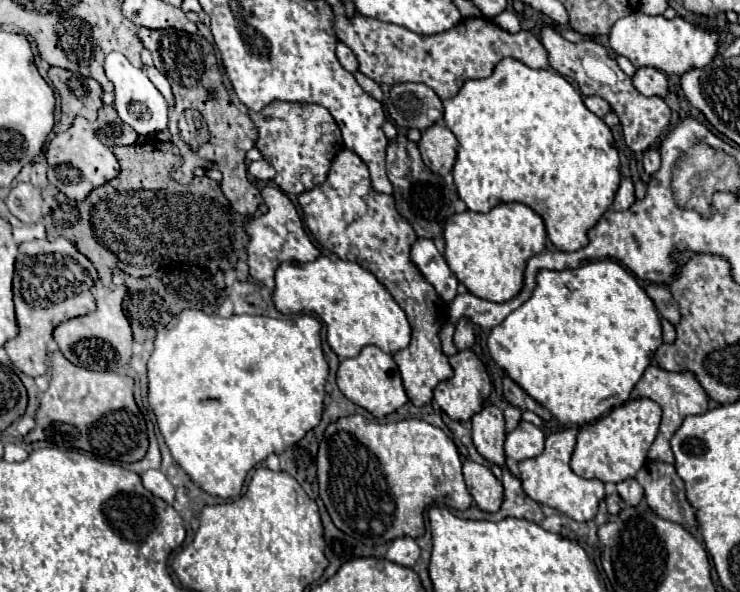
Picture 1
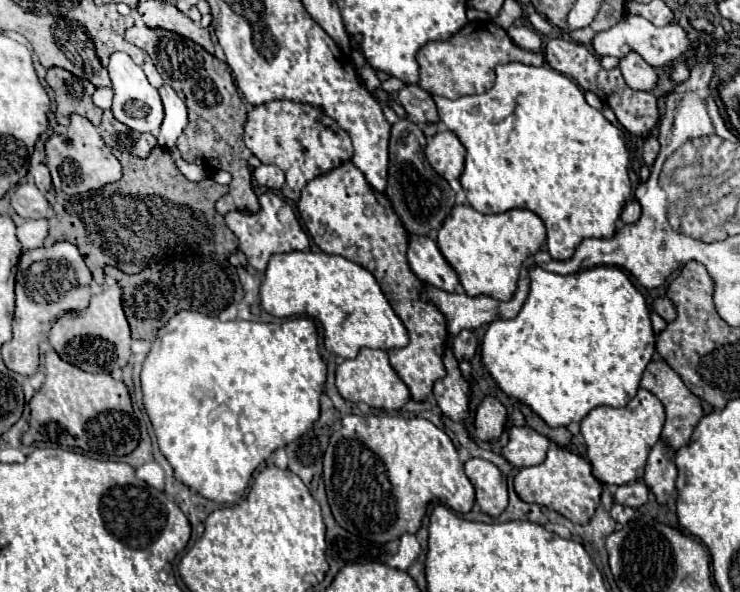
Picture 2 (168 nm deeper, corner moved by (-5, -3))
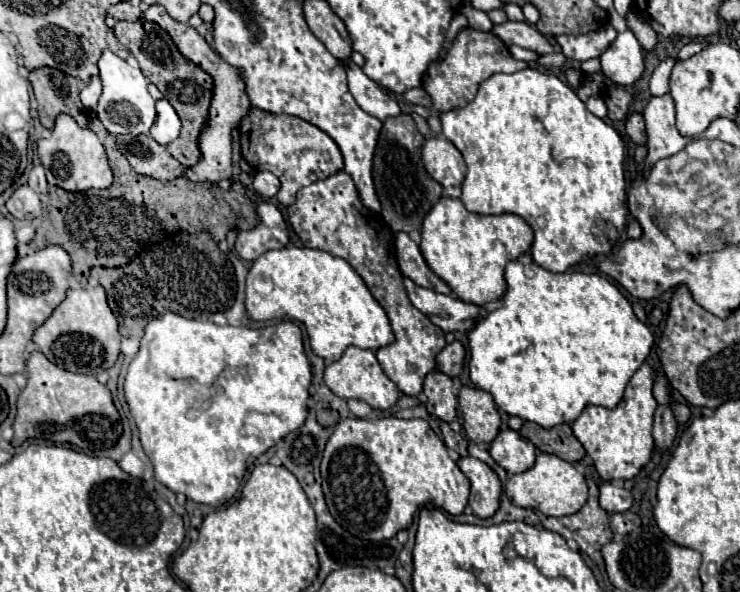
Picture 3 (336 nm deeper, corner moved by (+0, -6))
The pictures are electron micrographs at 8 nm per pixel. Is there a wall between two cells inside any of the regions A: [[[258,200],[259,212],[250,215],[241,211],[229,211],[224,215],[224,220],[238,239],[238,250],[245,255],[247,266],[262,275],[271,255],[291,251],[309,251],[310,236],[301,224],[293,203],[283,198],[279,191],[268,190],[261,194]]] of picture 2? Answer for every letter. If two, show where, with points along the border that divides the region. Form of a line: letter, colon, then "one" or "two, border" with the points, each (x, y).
A: one

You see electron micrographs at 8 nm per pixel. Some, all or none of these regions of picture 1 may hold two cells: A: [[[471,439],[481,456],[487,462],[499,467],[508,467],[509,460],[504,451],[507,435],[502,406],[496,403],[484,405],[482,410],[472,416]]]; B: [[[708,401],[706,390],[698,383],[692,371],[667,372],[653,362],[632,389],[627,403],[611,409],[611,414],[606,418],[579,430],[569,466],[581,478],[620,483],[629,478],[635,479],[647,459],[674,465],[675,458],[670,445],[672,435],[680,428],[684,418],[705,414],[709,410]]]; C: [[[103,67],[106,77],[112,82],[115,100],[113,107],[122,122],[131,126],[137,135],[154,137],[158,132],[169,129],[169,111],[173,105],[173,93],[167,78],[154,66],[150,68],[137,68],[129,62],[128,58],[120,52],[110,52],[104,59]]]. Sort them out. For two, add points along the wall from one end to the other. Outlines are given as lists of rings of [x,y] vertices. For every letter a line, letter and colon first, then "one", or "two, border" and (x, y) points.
A: one
B: two, border (629, 401), (649, 398), (661, 410), (659, 428), (654, 442), (648, 448), (647, 458)
C: two, border (144, 68), (145, 74), (163, 95), (169, 106)

